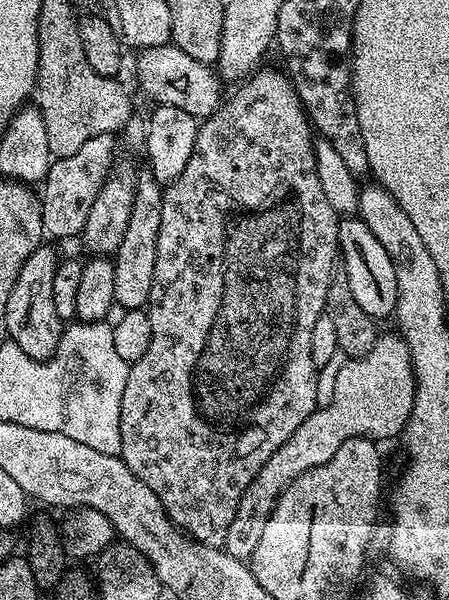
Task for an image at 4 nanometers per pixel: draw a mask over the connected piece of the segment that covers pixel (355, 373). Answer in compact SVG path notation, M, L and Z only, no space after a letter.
M395 332L377 336L374 347L366 351L366 355L345 360L344 366L338 371L338 379L334 379L334 395L330 403L323 407L318 407L298 426L298 431L262 463L262 471L246 487L242 495L242 503L238 503L238 511L234 511L234 523L228 528L227 533L222 538L222 548L225 553L229 553L234 559L247 562L254 555L254 547L258 547L258 542L262 539L266 522L270 520L270 515L278 503L278 499L284 494L284 488L294 479L298 479L306 471L310 471L315 465L326 463L334 459L334 451L342 447L355 437L367 437L377 443L383 442L383 437L399 438L404 432L404 425L408 422L410 411L414 407L414 391L416 390L416 376L412 370L412 360L410 351L406 347L403 337Z

